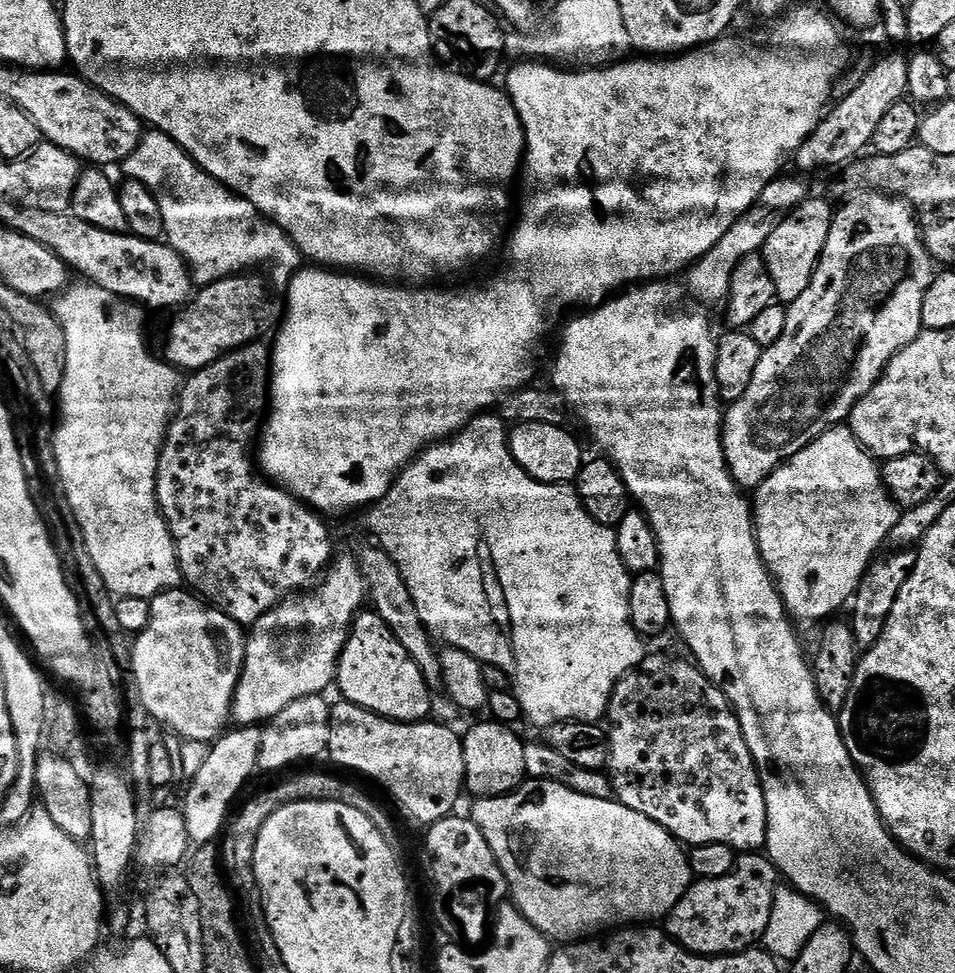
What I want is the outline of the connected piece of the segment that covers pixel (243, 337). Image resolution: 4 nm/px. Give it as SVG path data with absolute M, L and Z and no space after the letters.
M237 274L203 285L192 299L183 305L182 311L176 314L181 316L173 318L172 325L168 328L168 341L164 344L164 352L162 351L163 359L177 370L188 368L189 373L194 373L199 368L210 366L228 352L244 348L247 344L257 343L264 338L260 336L266 335L268 331L271 333L277 327L282 312L281 309L276 309L276 304L268 293L269 281L265 277L264 281L262 277L256 275L260 274Z

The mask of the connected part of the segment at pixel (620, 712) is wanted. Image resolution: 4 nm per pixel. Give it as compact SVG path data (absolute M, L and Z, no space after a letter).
M652 654L645 655L644 661L640 663L638 668L633 668L627 676L624 676L616 684L616 689L612 691L612 698L608 702L608 711L606 713L606 724L609 724L612 729L607 729L606 739L608 741L608 767L606 769L607 775L610 777L610 783L615 796L615 799L620 803L625 804L630 810L638 810L638 814L646 814L646 818L650 818L654 822L658 822L668 832L672 833L677 840L683 842L688 846L695 846L698 844L725 844L731 848L735 848L737 853L740 854L756 854L761 851L767 845L768 842L768 815L766 814L766 798L764 797L764 788L760 785L760 774L756 770L756 761L752 759L750 750L746 746L746 738L742 734L740 729L740 723L736 717L736 713L733 712L731 704L728 699L722 694L722 690L717 688L715 684L711 684L708 681L707 676L700 671L699 667L691 659L685 658L685 660L671 660L668 656L652 656Z

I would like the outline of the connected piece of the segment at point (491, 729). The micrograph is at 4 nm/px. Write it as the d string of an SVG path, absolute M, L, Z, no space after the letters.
M487 722L488 724L476 724L468 733L463 733L464 741L464 783L467 791L473 792L473 797L504 796L507 792L520 787L527 777L526 754L524 753L525 741L520 741L512 733L513 729L507 724Z

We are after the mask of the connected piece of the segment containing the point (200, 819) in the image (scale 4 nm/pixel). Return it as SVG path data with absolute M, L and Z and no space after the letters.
M236 726L225 731L209 747L209 757L197 776L190 780L188 793L184 796L184 804L182 803L188 839L193 845L211 844L225 831L226 821L230 816L228 807L231 806L232 799L239 794L240 787L251 778L252 771L257 771L263 737L264 733L259 727Z

